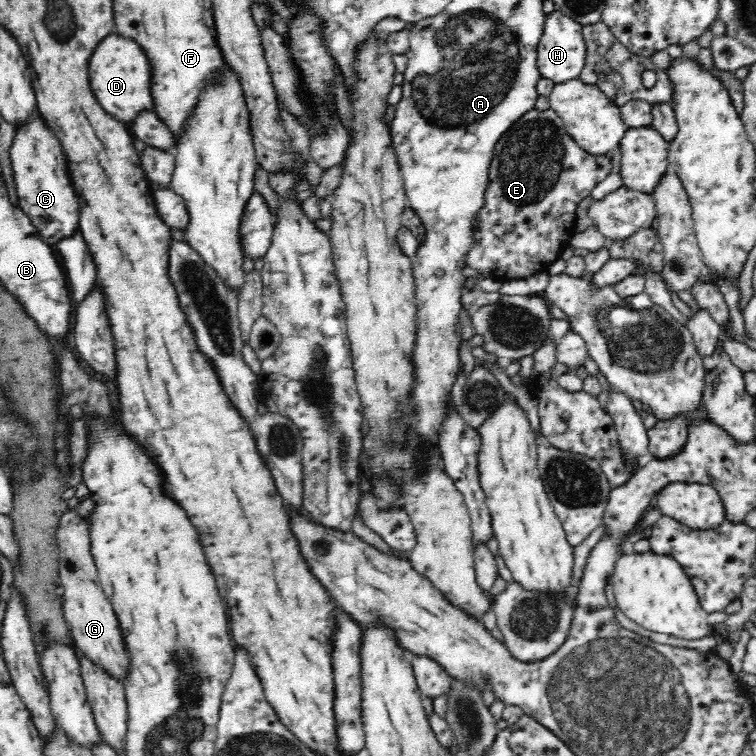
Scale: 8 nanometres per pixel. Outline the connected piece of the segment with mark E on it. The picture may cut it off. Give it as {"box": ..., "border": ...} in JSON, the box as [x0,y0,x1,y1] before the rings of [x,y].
{"box":[465,108,611,281],"border":[[[534,108],[520,116],[494,146],[484,202],[473,224],[472,244],[465,254],[468,271],[502,281],[548,273],[550,264],[558,260],[575,233],[578,203],[590,196],[591,190],[609,176],[611,169],[610,154],[593,155],[580,148],[554,110]]]}

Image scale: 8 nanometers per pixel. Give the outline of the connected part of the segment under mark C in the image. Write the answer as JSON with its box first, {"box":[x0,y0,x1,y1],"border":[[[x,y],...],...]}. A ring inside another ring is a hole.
{"box":[9,107,80,245],"border":[[[37,107],[26,120],[16,124],[9,158],[20,208],[31,216],[43,239],[54,245],[78,229],[80,203],[70,182],[64,149]]]}

